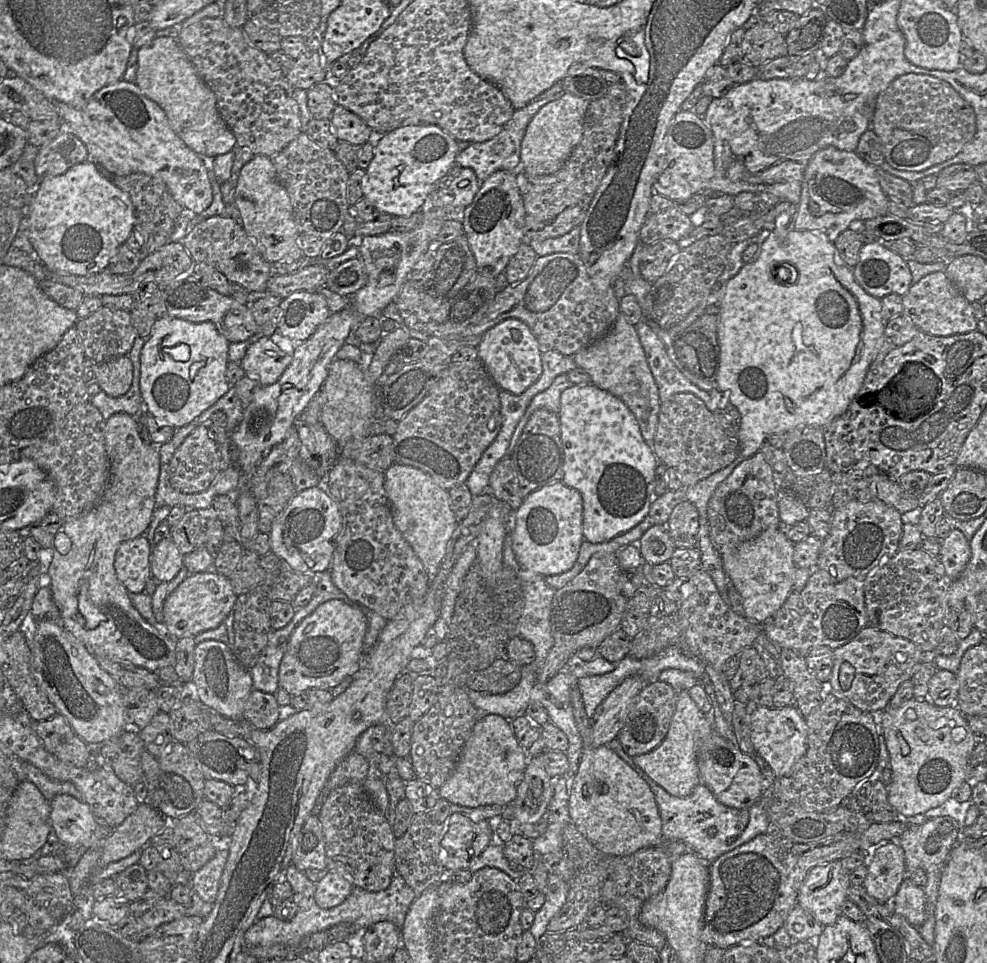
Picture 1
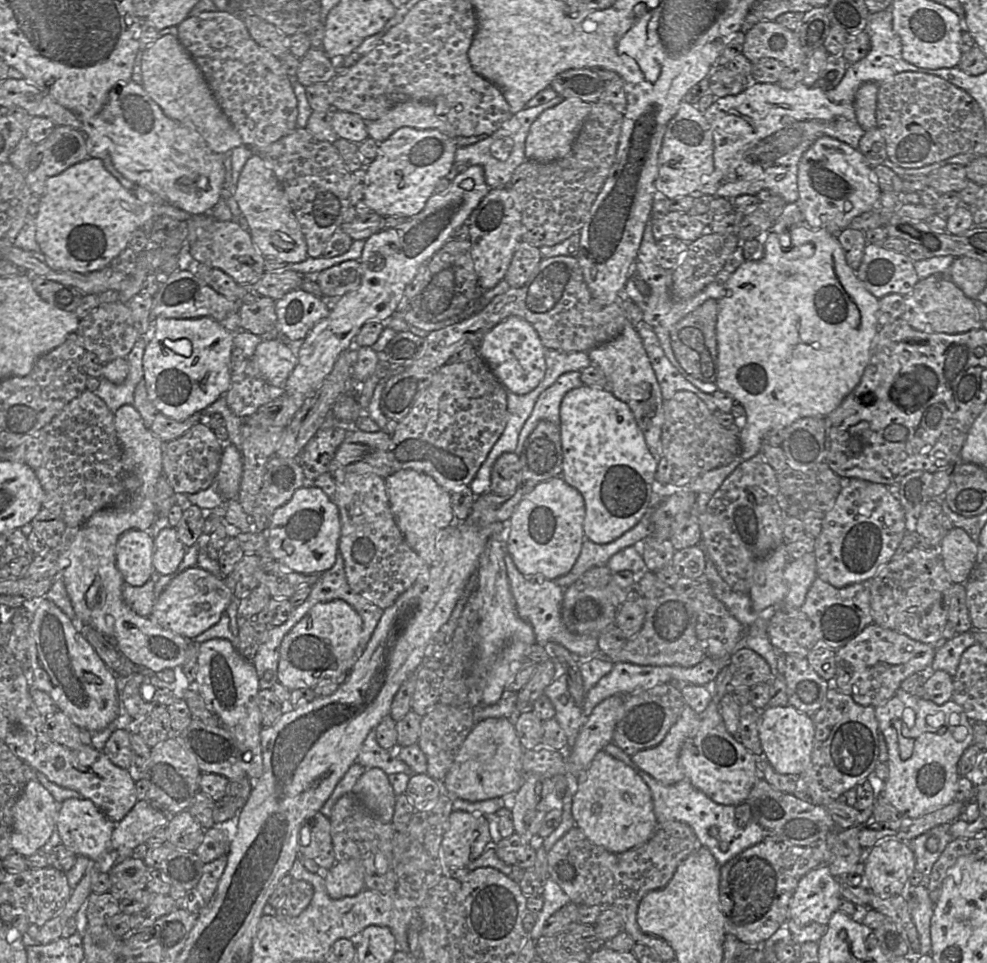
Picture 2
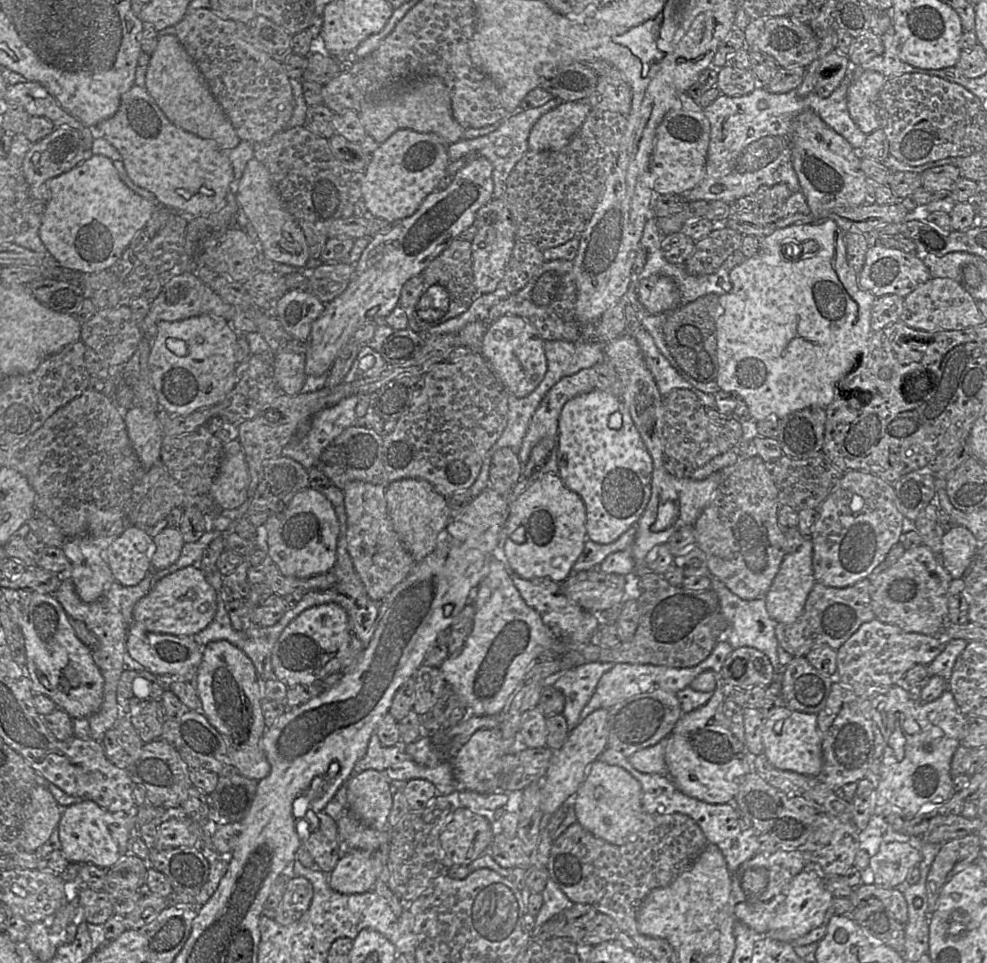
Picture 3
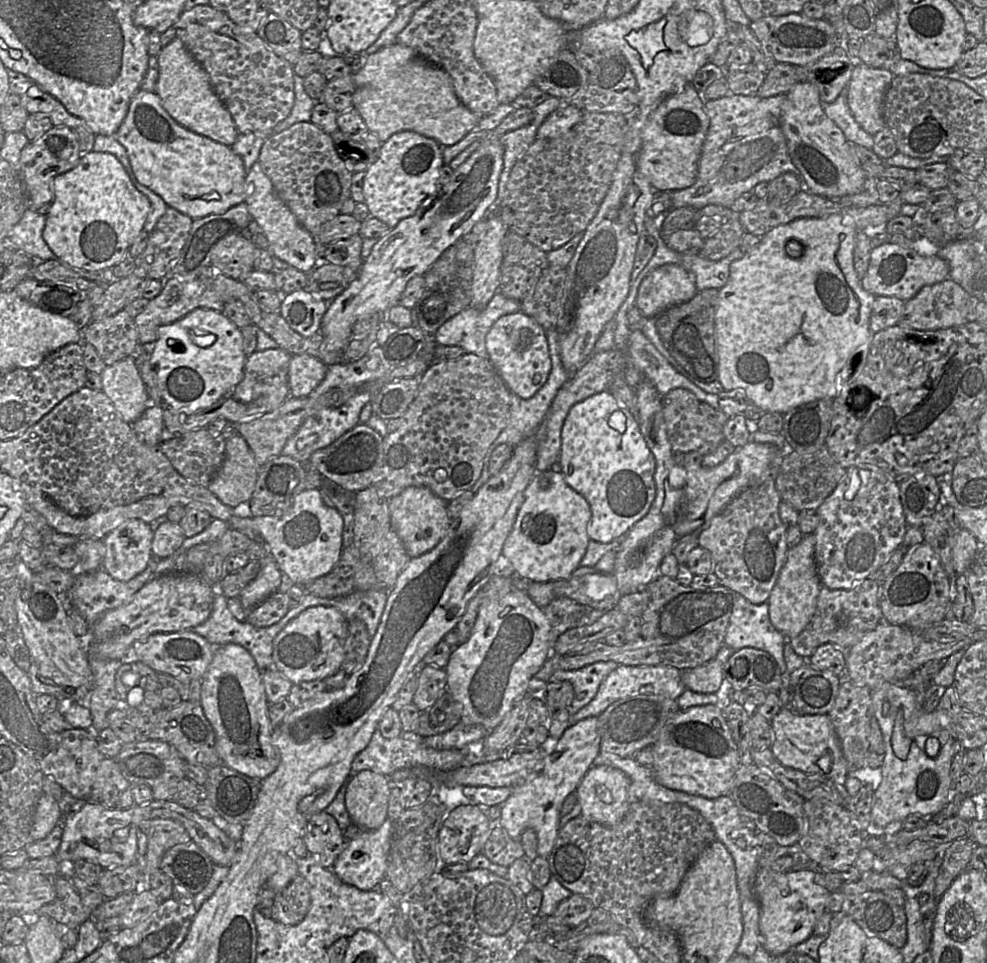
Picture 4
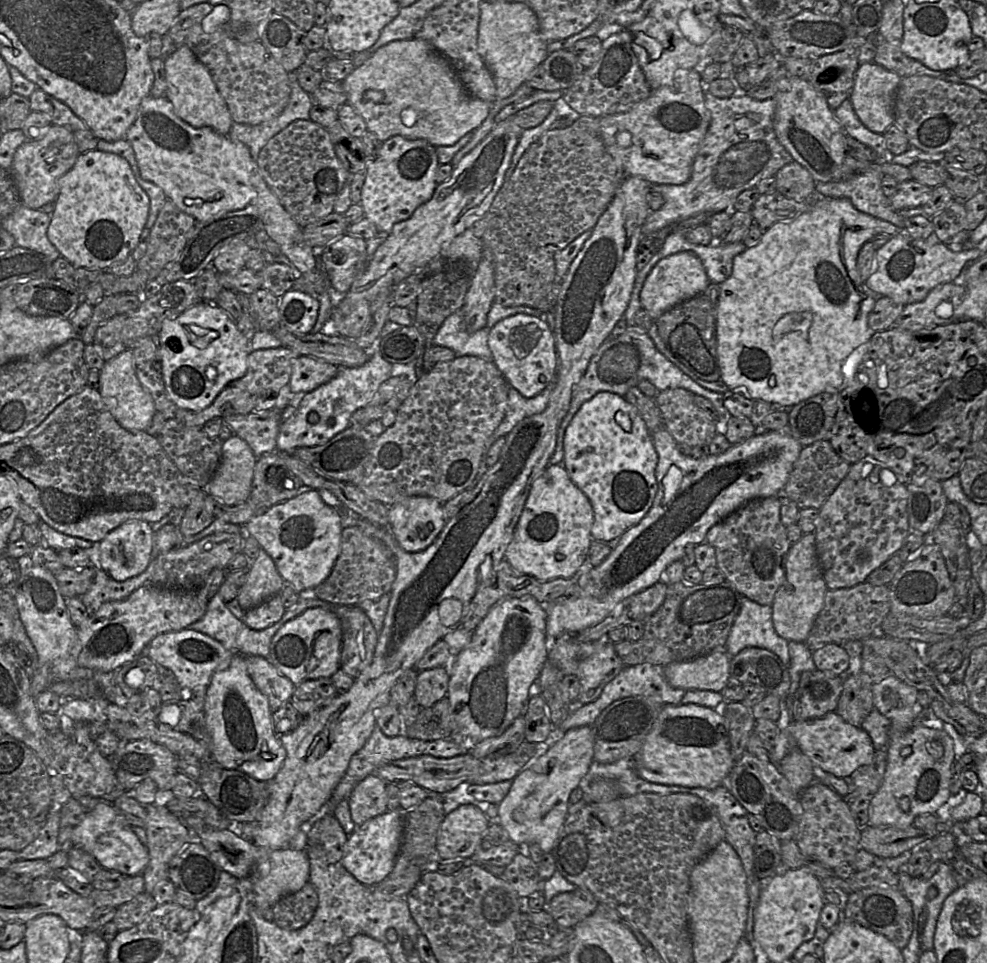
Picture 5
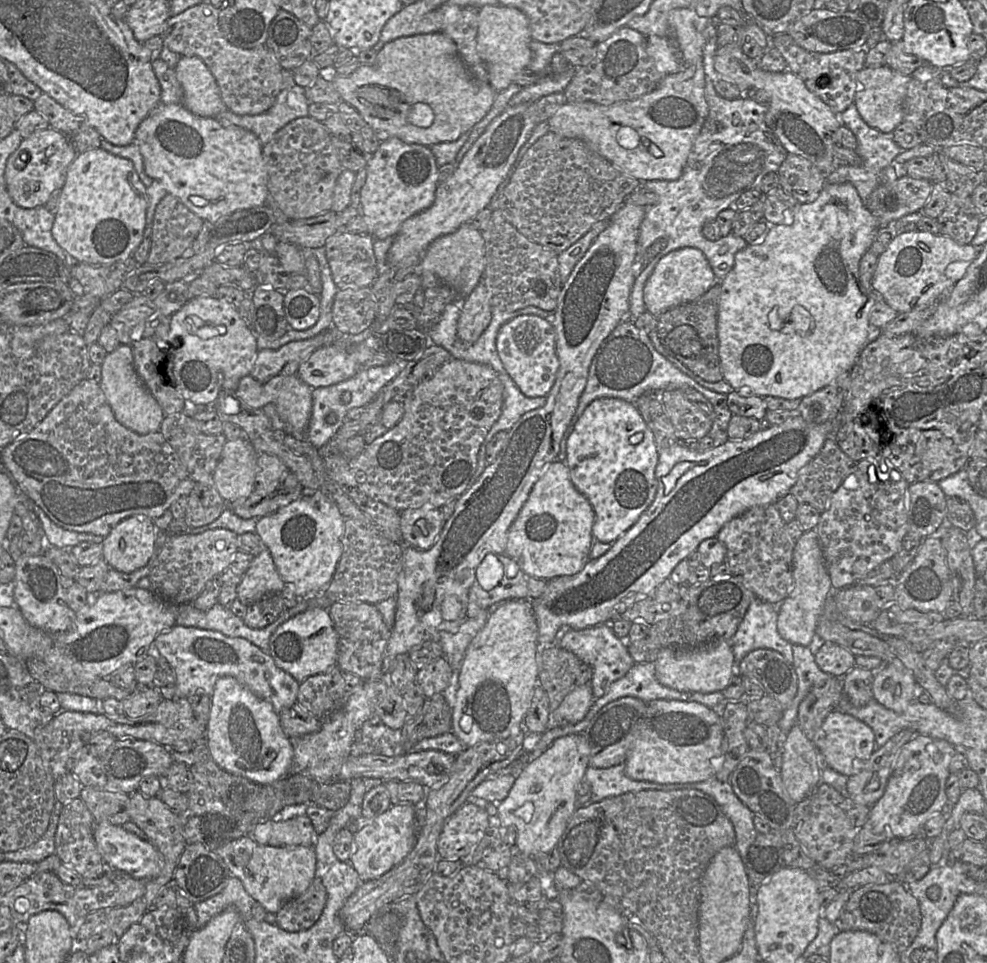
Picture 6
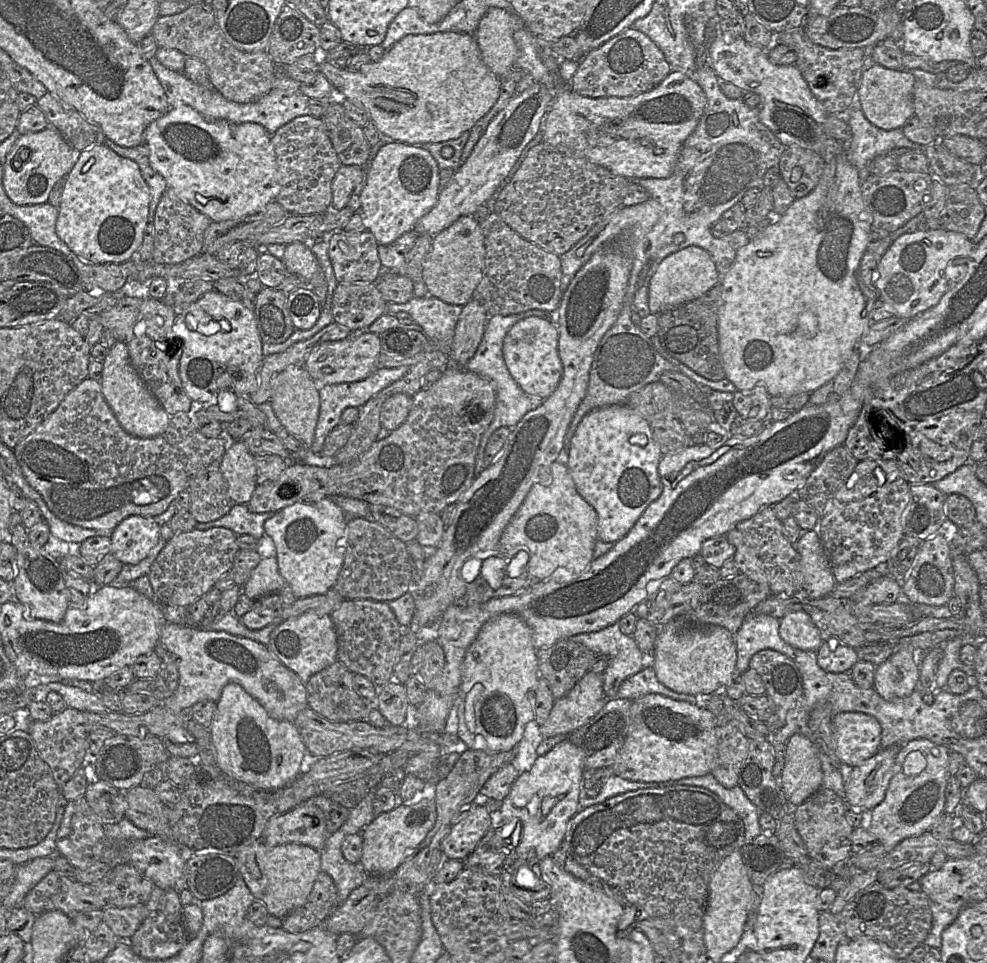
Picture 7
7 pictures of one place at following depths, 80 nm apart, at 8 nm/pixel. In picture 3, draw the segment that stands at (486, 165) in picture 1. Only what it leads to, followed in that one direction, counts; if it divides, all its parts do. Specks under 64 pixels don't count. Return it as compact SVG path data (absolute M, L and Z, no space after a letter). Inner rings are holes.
M554 97L542 106L528 110L518 110L513 114L508 114L508 116L501 122L500 126L488 135L474 139L461 139L458 142L449 144L447 148L449 161L456 161L470 152L477 152L480 156L487 158L493 167L493 198L502 199L504 201L507 179L515 165L529 150L528 138L532 127L541 116L558 107L563 102L564 101L560 98Z

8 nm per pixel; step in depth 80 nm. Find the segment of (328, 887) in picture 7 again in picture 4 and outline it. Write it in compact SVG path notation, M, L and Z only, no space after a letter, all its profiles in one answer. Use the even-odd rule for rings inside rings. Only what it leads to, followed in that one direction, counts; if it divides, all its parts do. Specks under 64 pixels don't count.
M298 874L282 891L276 894L272 918L284 925L299 924L310 908L310 884Z

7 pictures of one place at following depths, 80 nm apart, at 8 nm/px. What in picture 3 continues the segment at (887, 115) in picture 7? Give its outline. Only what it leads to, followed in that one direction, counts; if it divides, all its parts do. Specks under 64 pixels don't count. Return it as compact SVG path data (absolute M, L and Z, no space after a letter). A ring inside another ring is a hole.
M871 70L858 71L851 82L847 105L851 118L860 130L869 135L880 128L877 100L887 78Z

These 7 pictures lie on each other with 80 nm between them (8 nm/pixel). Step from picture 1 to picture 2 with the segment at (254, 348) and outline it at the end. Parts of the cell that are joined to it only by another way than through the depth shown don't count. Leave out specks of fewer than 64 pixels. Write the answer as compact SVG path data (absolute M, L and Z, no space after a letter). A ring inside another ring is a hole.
M265 338L257 345L250 359L257 365L267 383L283 389L297 364L297 351L302 341Z

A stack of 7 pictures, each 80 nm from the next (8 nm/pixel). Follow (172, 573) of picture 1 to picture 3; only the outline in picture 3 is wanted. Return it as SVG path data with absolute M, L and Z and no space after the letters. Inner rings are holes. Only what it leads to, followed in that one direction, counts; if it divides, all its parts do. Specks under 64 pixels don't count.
M168 526L153 539L152 567L161 570L174 564L185 544L179 528Z

